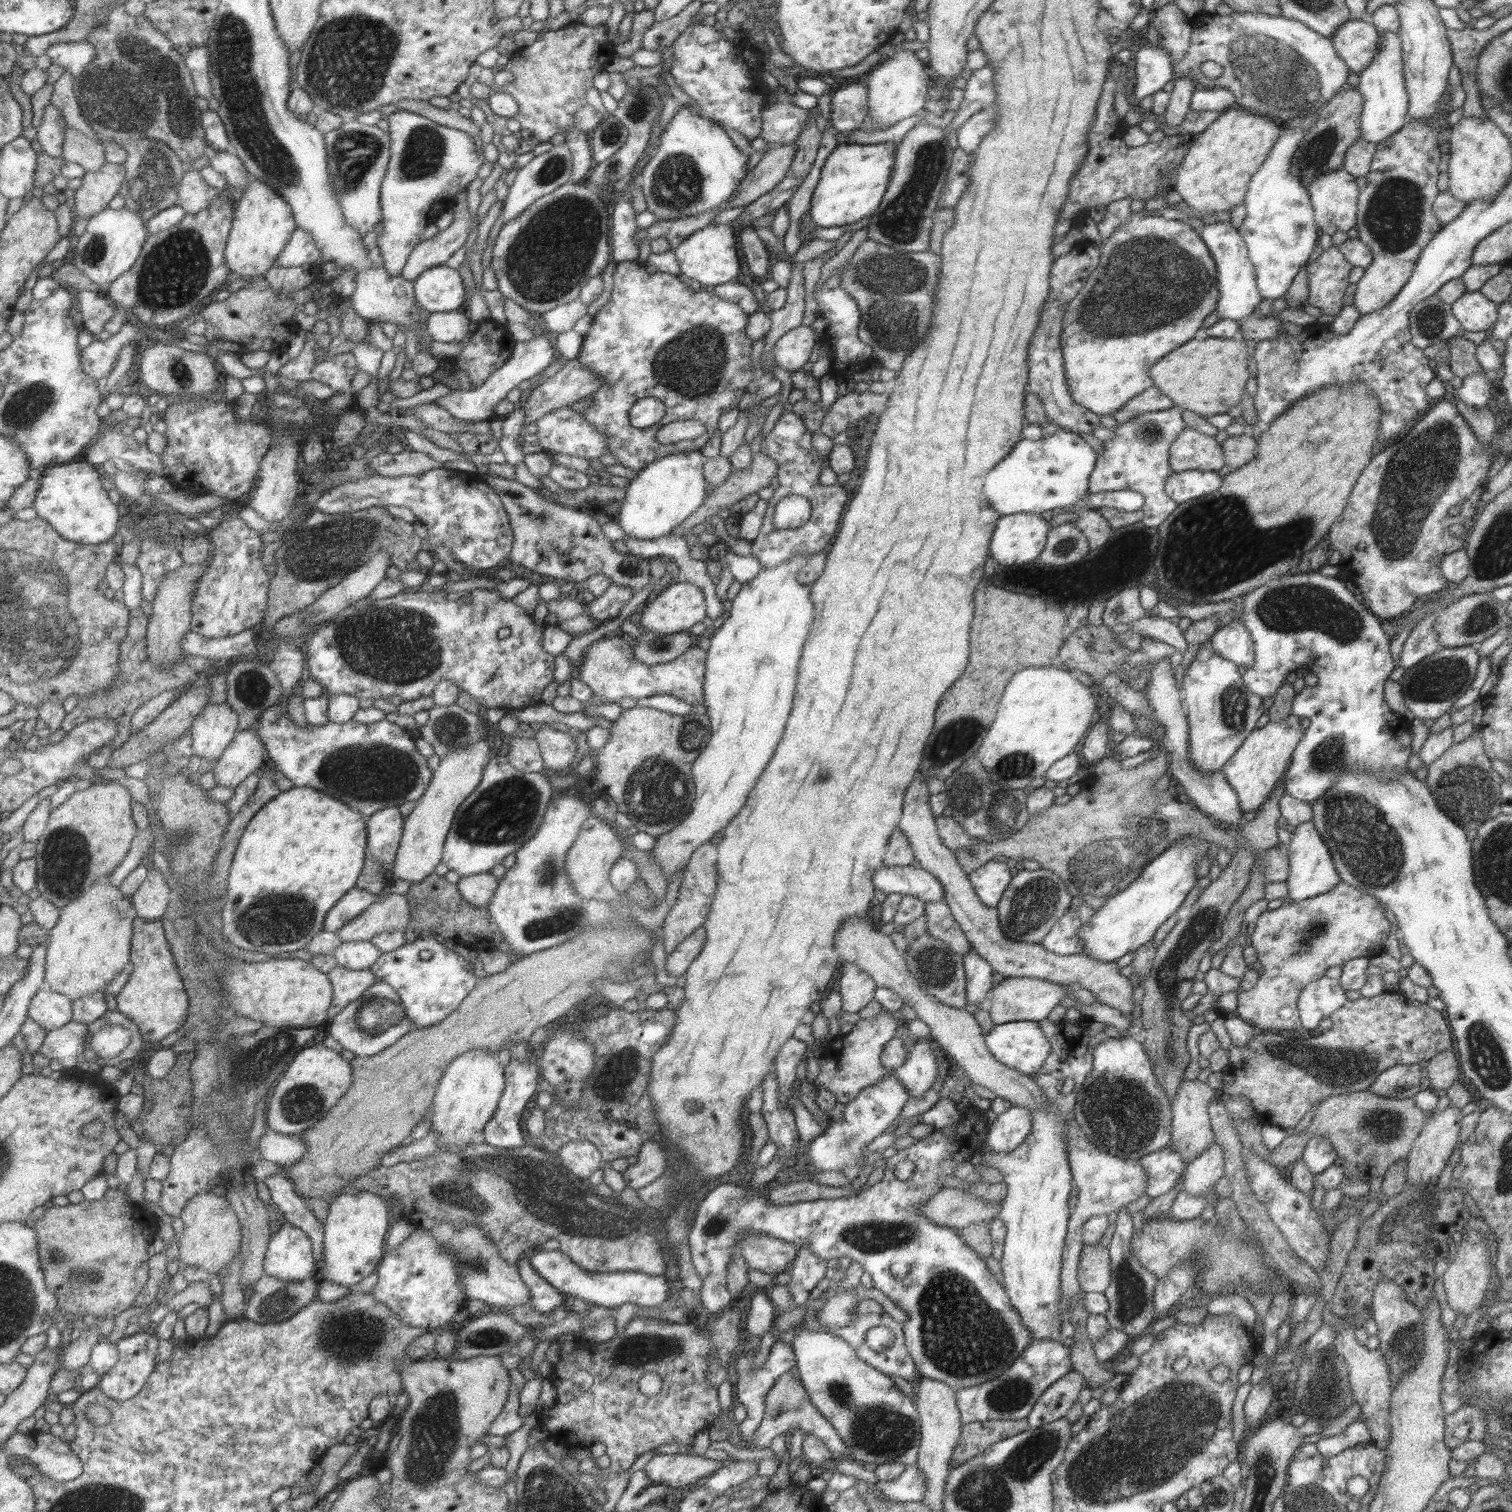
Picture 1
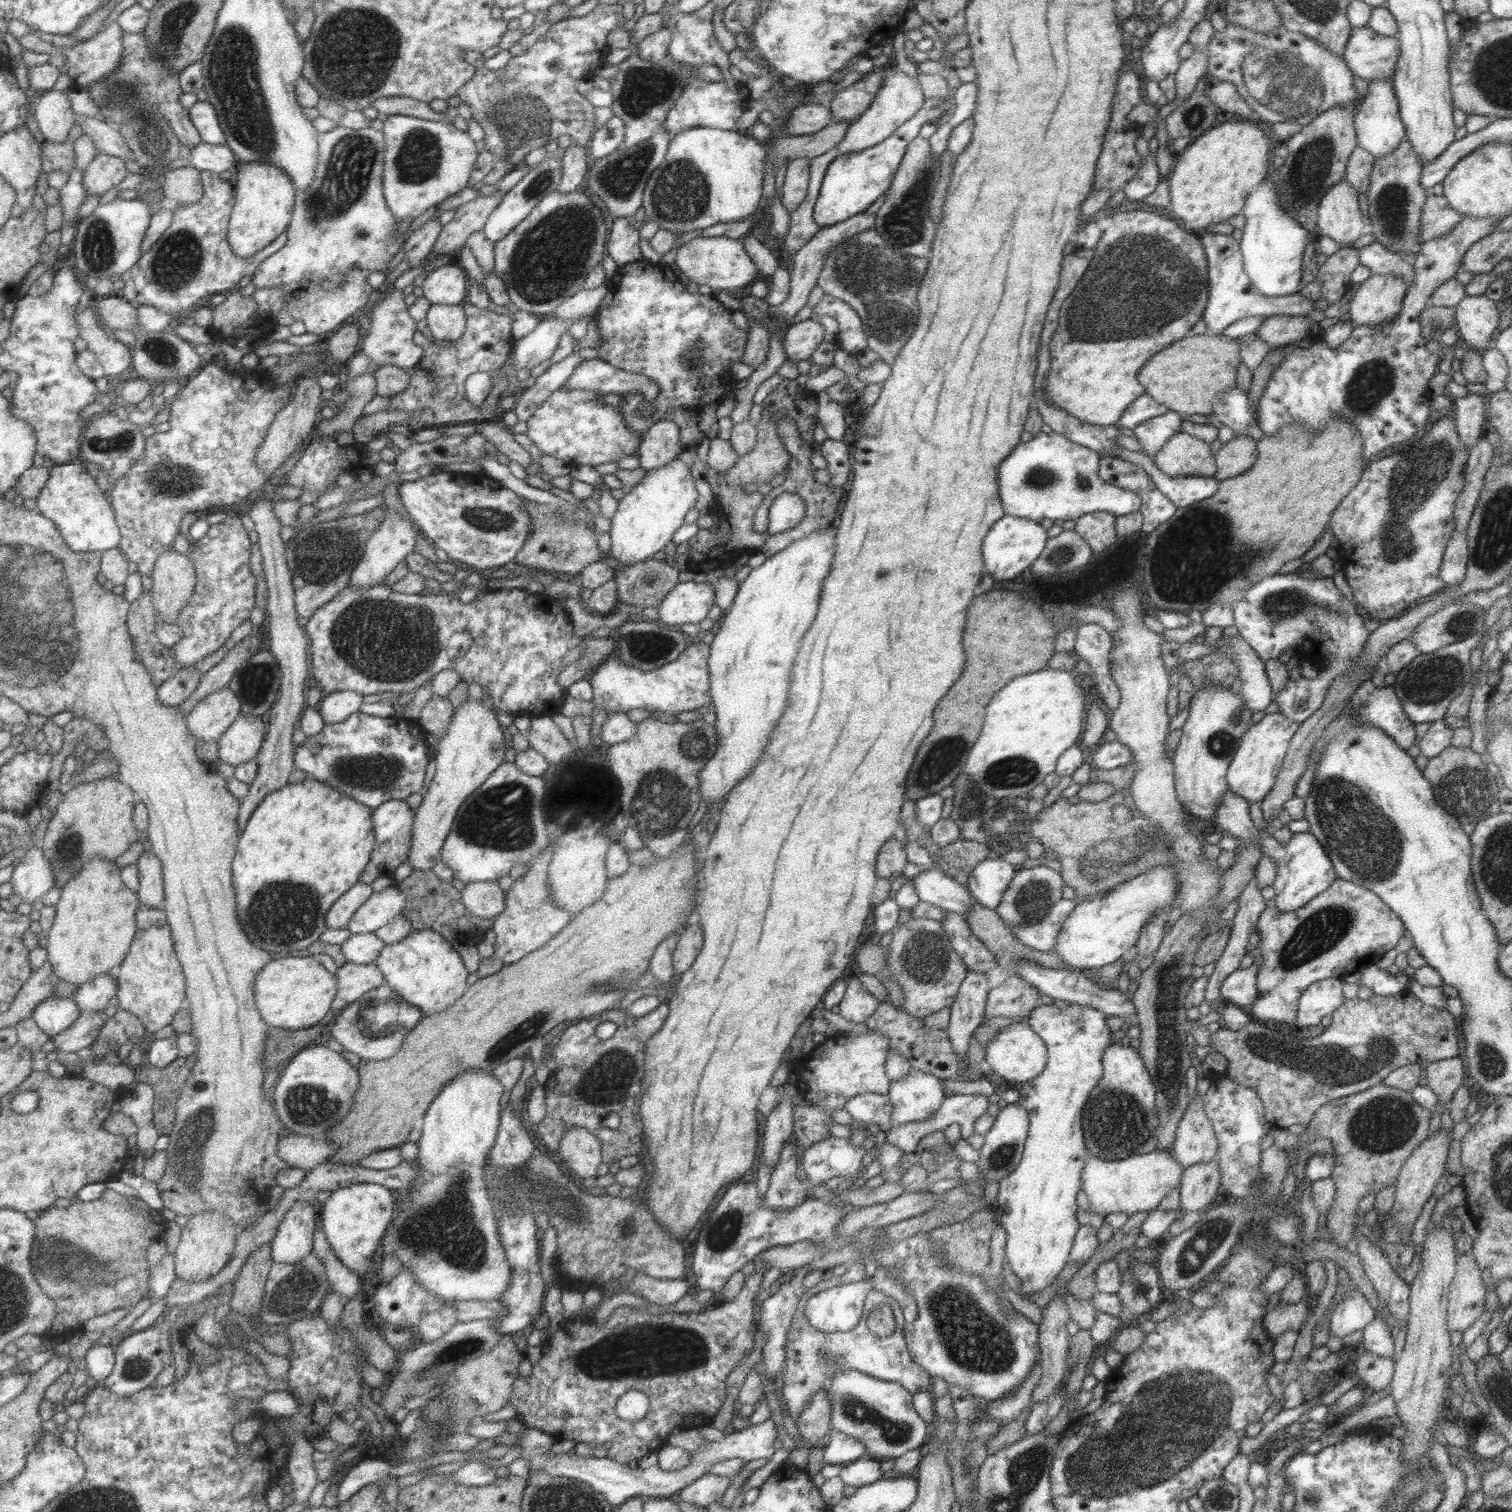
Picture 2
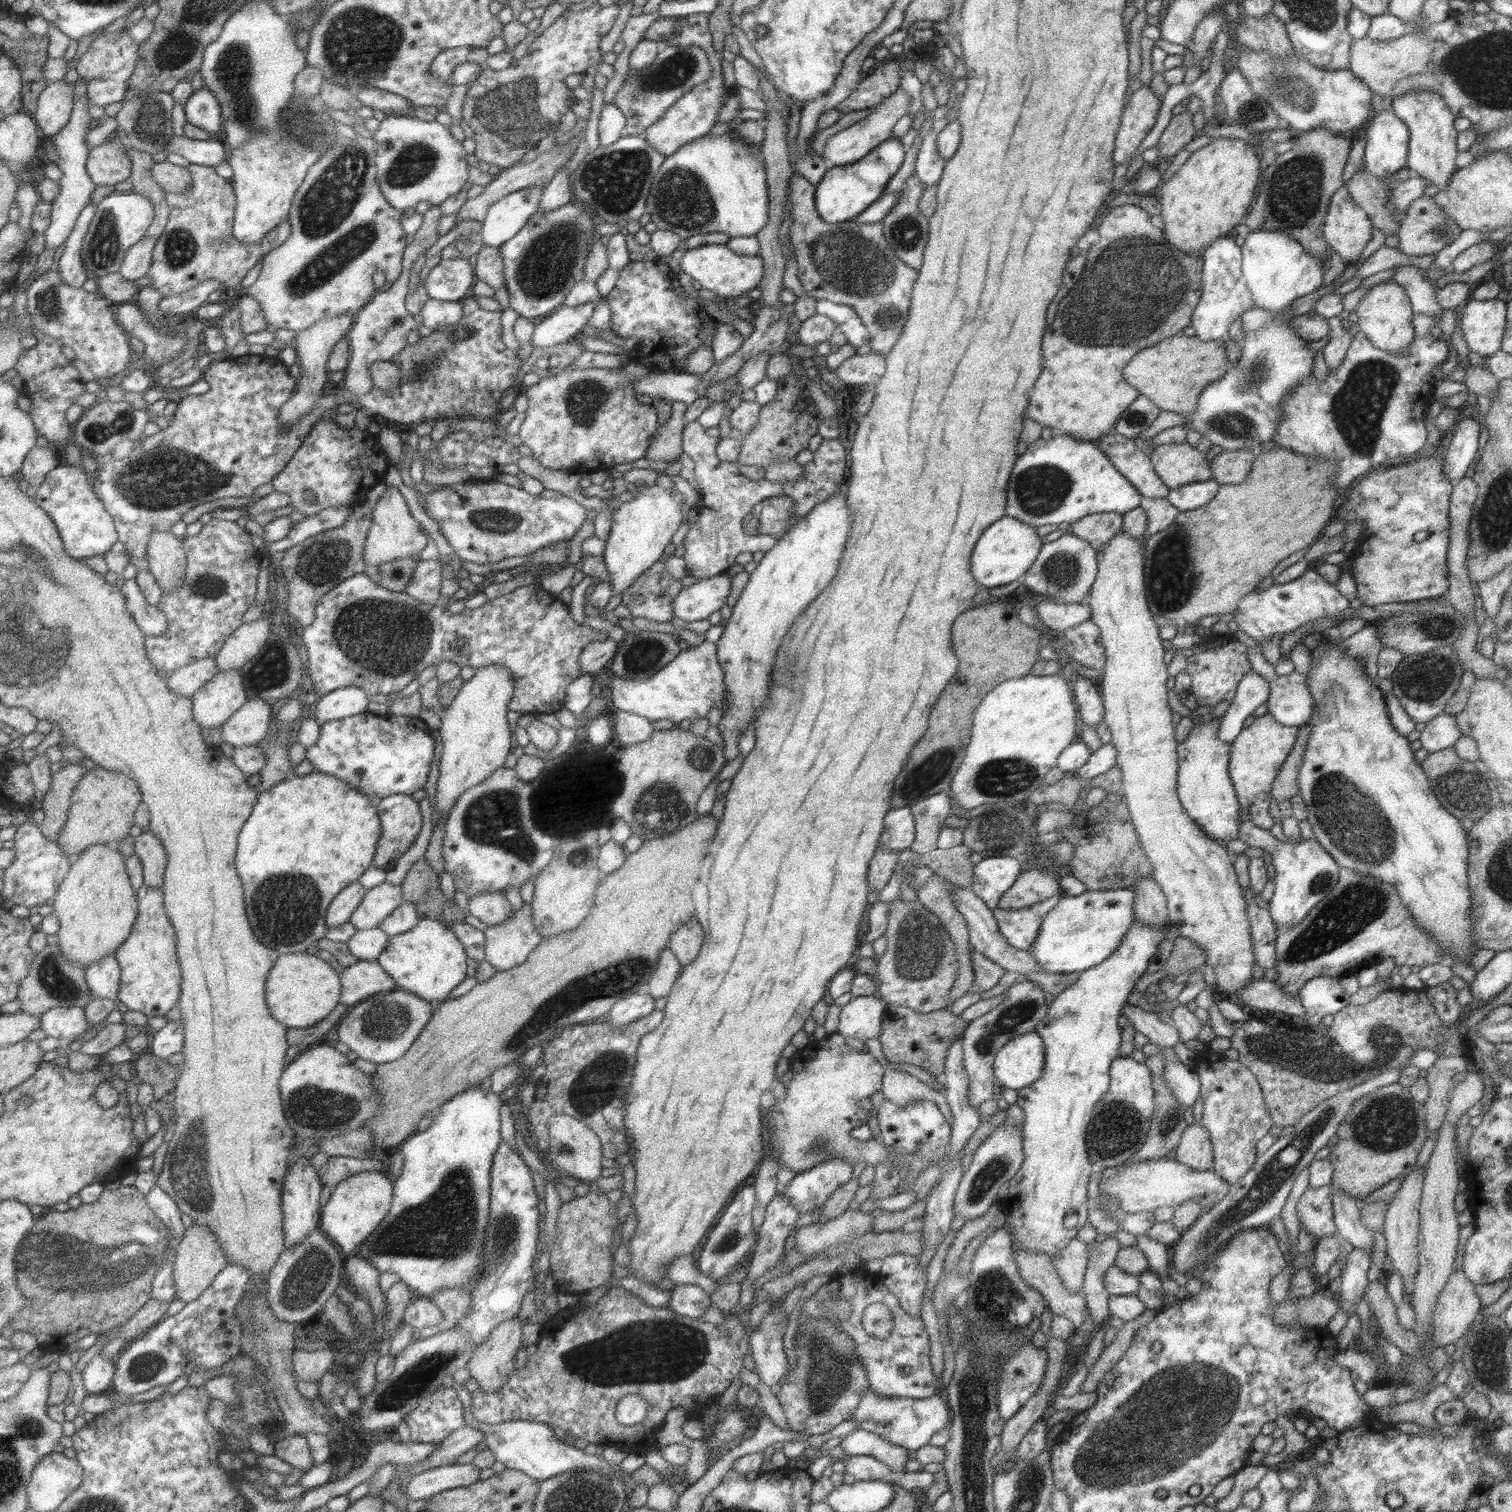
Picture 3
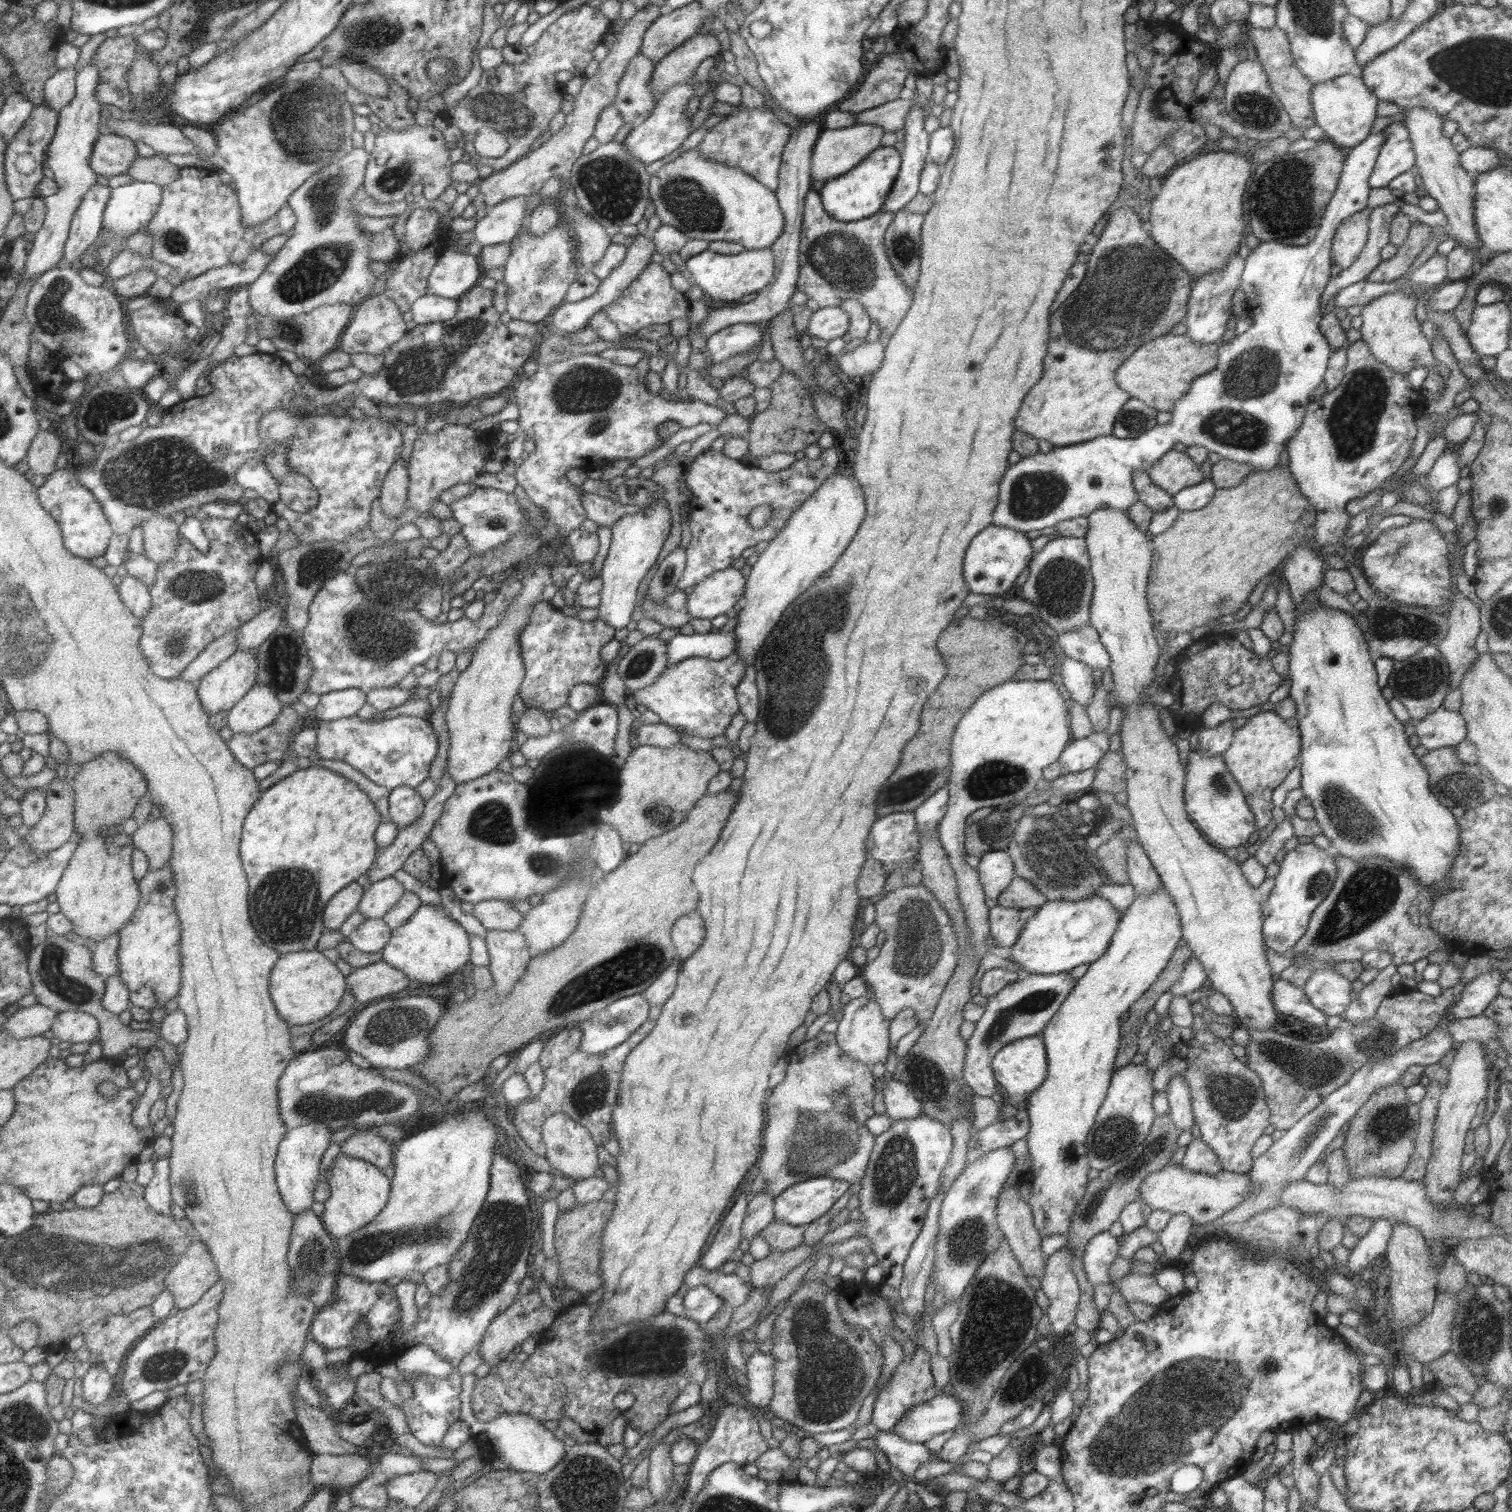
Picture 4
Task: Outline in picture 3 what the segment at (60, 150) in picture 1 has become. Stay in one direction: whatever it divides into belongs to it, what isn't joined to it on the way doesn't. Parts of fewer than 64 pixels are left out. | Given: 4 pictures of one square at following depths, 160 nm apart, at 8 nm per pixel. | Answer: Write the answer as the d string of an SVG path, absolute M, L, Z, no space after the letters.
M60 80L41 93L33 117L48 137L59 134L71 120L76 103L76 85Z

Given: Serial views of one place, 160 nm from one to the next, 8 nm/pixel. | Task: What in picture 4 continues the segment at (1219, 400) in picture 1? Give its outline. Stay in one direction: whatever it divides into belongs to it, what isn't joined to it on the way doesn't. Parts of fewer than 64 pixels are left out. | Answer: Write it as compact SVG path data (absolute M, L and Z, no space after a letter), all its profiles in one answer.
M1168 332L1139 346L1115 372L1115 382L1130 398L1135 398L1158 412L1173 411L1173 404L1189 391L1197 376L1211 372L1217 364L1219 343L1196 343L1186 334Z

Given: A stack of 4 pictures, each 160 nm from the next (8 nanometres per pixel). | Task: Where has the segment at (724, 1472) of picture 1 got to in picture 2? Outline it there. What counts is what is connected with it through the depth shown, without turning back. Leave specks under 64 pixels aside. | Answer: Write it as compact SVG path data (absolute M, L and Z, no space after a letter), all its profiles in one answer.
M705 1472L679 1491L677 1497L681 1502L705 1508L708 1504L719 1500L730 1483L722 1473Z

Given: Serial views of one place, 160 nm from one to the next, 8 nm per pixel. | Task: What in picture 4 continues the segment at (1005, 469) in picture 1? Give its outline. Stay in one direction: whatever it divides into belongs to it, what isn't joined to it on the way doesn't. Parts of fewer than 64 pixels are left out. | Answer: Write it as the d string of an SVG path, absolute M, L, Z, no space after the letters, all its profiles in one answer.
M1382 131L1369 133L1344 156L1337 187L1325 207L1313 240L1303 246L1279 244L1277 240L1269 240L1261 242L1248 252L1244 258L1244 269L1238 288L1244 292L1247 306L1245 313L1252 318L1252 324L1229 343L1219 342L1216 367L1203 376L1197 376L1189 385L1185 396L1175 401L1170 413L1171 421L1167 425L1156 425L1152 430L1135 438L1117 438L1112 434L1097 436L1090 441L1071 446L1054 446L1046 454L1038 451L1035 455L1020 458L1004 472L999 485L998 501L991 515L991 524L1027 533L1055 527L1057 523L1068 519L1087 517L1090 512L1099 508L1126 510L1138 501L1131 480L1132 470L1146 471L1151 468L1176 442L1185 447L1199 446L1235 464L1249 464L1252 470L1256 471L1277 466L1279 454L1286 448L1289 437L1295 434L1302 424L1307 402L1317 385L1323 381L1323 373L1332 349L1319 334L1318 322L1323 316L1323 312L1320 312L1320 296L1328 283L1329 270L1333 264L1330 246L1340 220L1366 207L1370 190L1368 178L1383 137Z

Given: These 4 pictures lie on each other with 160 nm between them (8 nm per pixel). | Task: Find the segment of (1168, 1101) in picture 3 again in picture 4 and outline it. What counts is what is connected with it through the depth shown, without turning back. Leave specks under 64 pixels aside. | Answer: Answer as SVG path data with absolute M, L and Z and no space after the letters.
M1167 1111L1164 1115L1155 1116L1150 1126L1147 1136L1142 1140L1142 1142L1135 1148L1128 1156L1118 1160L1115 1164L1098 1171L1097 1177L1088 1181L1086 1189L1084 1190L1081 1200L1078 1202L1077 1208L1075 1209L1074 1215L1071 1219L1071 1224L1069 1227L1069 1240L1061 1249L1071 1249L1074 1253L1072 1256L1071 1266L1073 1272L1075 1273L1078 1287L1080 1290L1080 1297L1078 1300L1078 1305L1075 1311L1074 1324L1076 1328L1081 1328L1081 1330L1086 1330L1089 1334L1093 1334L1100 1327L1100 1315L1101 1312L1097 1311L1097 1308L1093 1304L1093 1286L1086 1279L1086 1273L1083 1270L1082 1265L1082 1254L1084 1248L1093 1244L1095 1236L1100 1232L1103 1232L1111 1226L1112 1222L1118 1220L1118 1214L1129 1204L1137 1200L1138 1198L1138 1188L1143 1182L1143 1179L1150 1173L1163 1168L1165 1165L1170 1163L1170 1157L1172 1156L1171 1151L1176 1146L1177 1136L1179 1136L1180 1130L1173 1124L1170 1117L1170 1111Z

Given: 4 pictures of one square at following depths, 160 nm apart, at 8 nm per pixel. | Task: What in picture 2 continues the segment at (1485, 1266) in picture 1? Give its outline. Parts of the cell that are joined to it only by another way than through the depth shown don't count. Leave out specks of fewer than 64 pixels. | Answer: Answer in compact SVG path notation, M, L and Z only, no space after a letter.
M1469 1250L1456 1256L1456 1271L1448 1288L1446 1325L1449 1332L1463 1332L1484 1310L1486 1288L1475 1257Z

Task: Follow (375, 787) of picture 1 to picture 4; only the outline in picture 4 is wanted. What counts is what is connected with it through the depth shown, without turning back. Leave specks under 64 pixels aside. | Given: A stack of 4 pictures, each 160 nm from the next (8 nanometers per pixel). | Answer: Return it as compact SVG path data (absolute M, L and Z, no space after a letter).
M355 715L334 721L319 721L318 725L316 752L320 758L346 762L390 792L399 787L417 788L423 784L429 778L437 750L439 740L427 718L403 715L371 722Z

